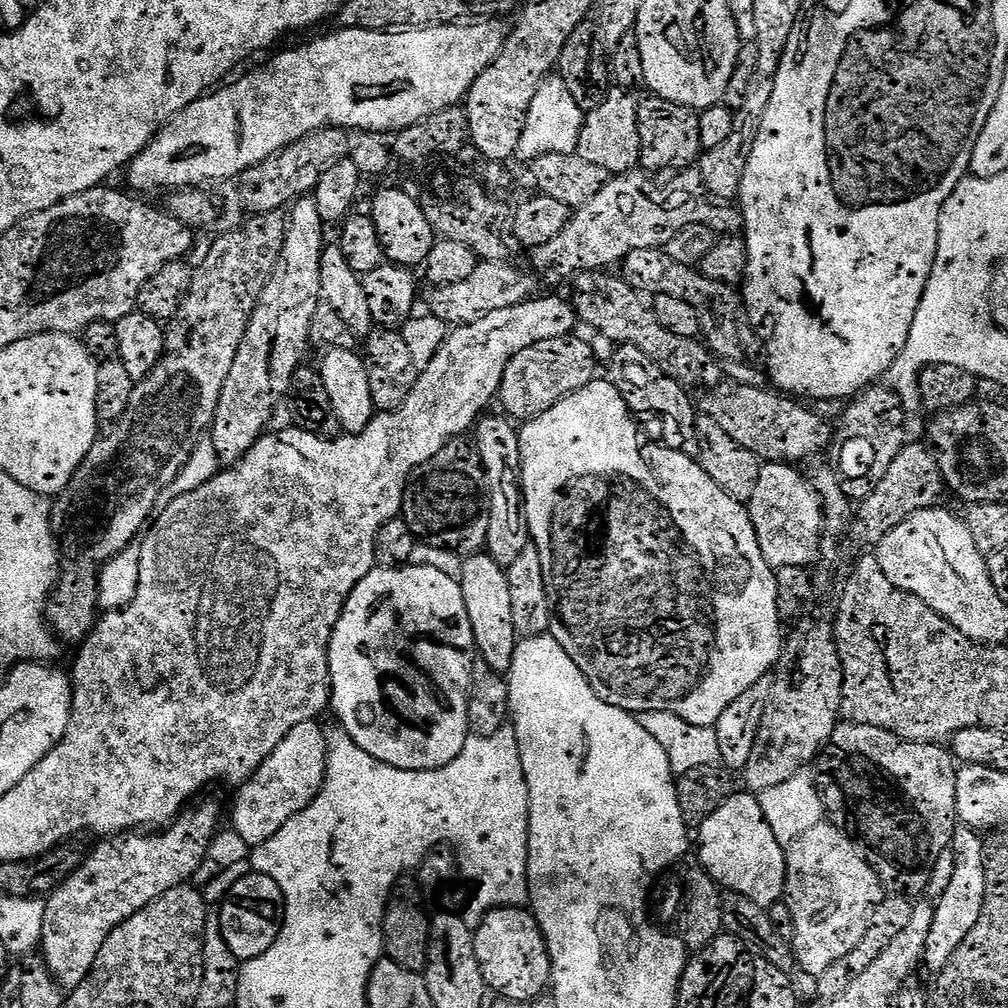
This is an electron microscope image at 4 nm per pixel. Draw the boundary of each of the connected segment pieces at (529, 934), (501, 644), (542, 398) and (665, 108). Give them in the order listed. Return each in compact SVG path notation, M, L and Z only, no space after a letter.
M520 906L497 908L485 915L474 932L474 943L485 985L508 1000L536 1000L549 991L552 959L548 944L531 911Z
M472 554L467 559L458 571L458 579L462 586L462 598L466 598L466 614L470 614L471 639L476 639L476 648L481 658L492 667L489 669L493 673L507 674L518 643L511 614L507 571L487 554Z
M569 334L559 336L553 340L543 340L534 346L526 346L510 362L504 371L502 386L498 393L499 399L504 399L504 404L508 407L507 415L513 421L523 422L532 420L535 416L541 416L550 406L554 406L562 398L566 398L571 392L576 392L582 386L586 386L591 380L597 379L596 356L592 353L592 348L584 340L579 340L579 335Z
M645 95L639 101L638 124L640 126L641 169L658 173L664 169L681 169L692 166L701 159L700 118L693 109L678 102L663 100L661 96Z

